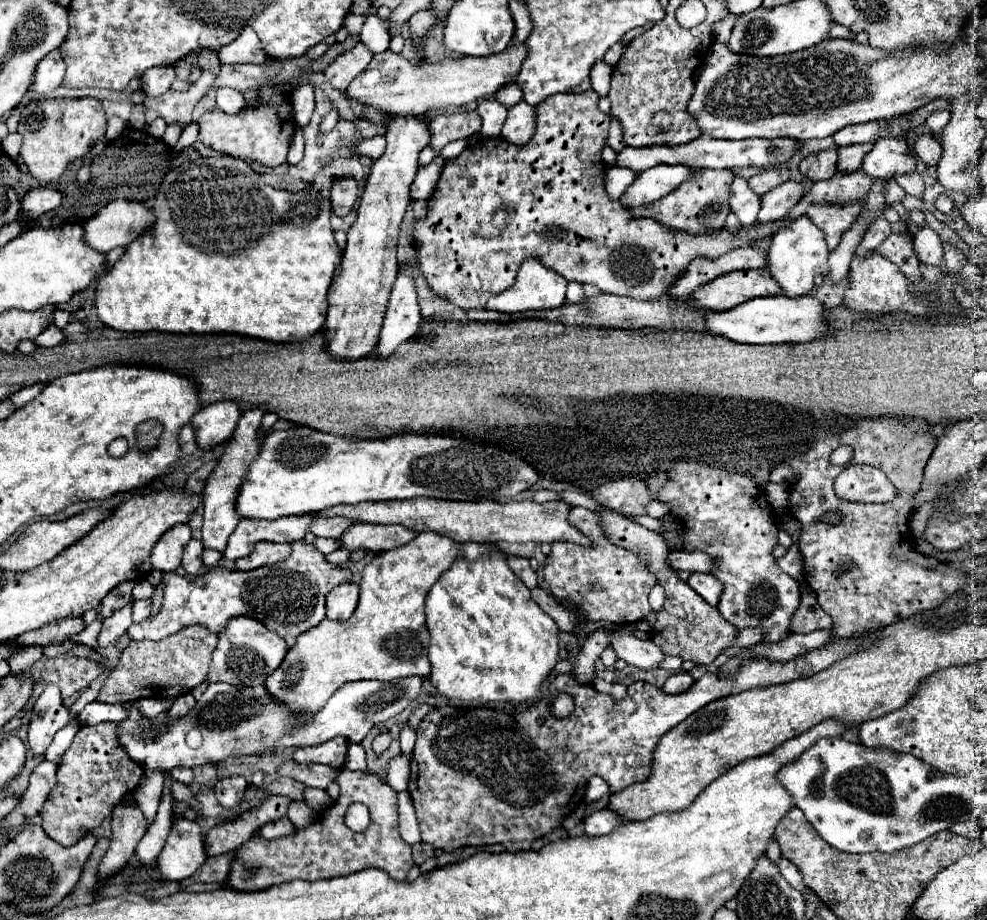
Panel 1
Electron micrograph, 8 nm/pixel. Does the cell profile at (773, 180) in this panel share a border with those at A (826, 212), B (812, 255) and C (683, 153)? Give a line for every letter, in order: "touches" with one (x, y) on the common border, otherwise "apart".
A: apart
B: apart
C: touches (773, 166)

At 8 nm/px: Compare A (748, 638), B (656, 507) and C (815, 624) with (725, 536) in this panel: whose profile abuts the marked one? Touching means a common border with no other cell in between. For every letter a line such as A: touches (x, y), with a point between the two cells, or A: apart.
A: touches (755, 628)
B: touches (663, 503)
C: touches (794, 611)

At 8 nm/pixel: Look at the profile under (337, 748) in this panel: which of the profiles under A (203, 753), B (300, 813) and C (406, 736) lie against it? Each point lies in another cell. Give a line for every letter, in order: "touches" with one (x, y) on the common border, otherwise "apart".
A: touches (326, 741)
B: apart
C: apart

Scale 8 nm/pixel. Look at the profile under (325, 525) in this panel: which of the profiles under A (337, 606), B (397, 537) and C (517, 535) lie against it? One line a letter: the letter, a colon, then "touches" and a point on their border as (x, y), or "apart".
A: apart
B: touches (345, 530)
C: touches (336, 516)

